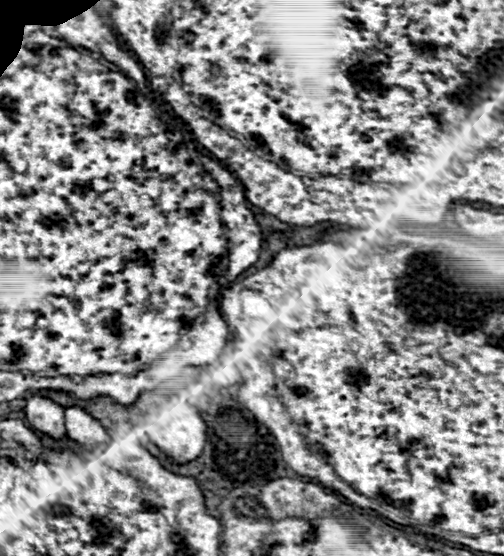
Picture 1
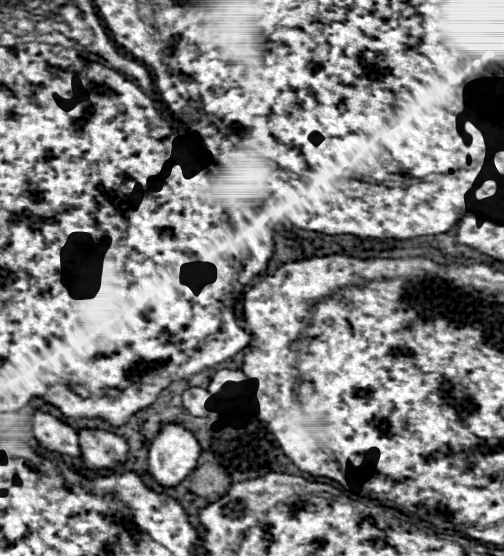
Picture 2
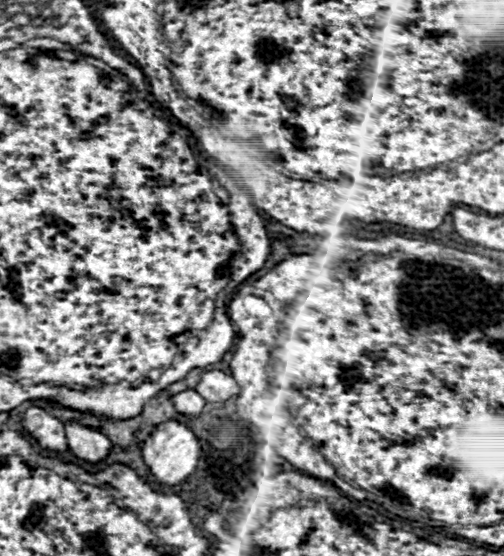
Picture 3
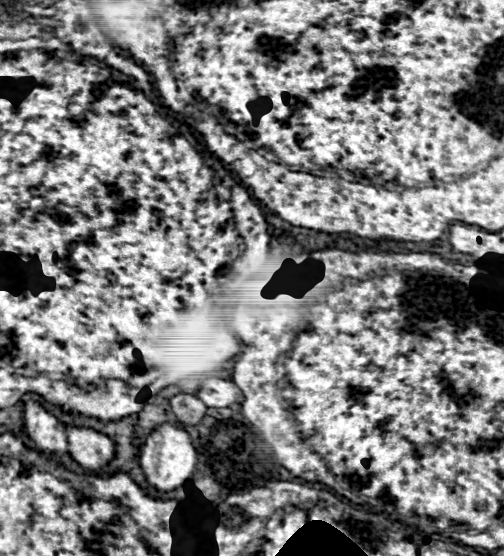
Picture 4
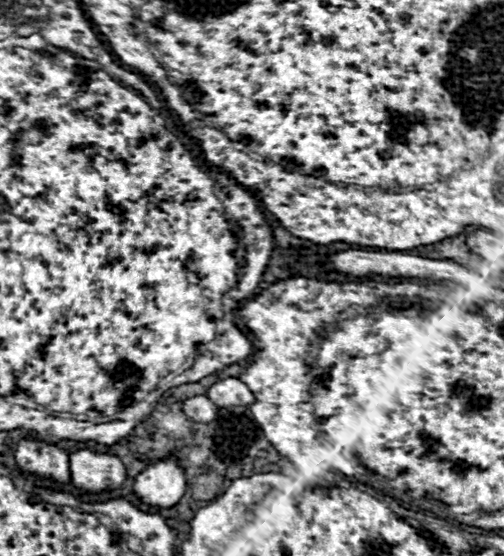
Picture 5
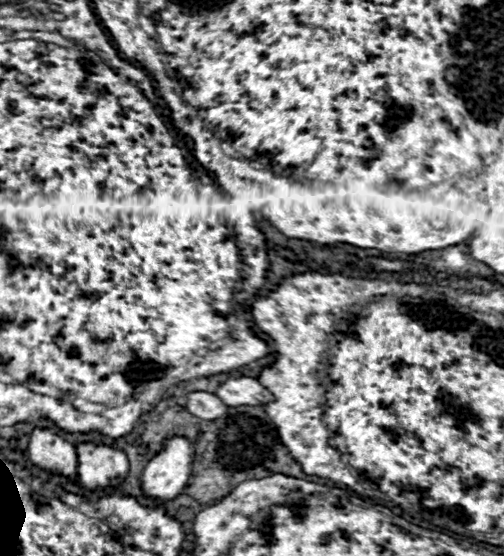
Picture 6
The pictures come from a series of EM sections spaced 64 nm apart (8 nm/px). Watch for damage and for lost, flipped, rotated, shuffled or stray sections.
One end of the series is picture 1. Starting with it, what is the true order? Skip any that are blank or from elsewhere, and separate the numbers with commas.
1, 3, 4, 2, 6, 5

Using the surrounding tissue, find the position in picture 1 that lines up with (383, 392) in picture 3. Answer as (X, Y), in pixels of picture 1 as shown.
(387, 394)

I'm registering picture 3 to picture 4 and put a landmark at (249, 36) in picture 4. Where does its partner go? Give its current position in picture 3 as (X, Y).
(243, 36)

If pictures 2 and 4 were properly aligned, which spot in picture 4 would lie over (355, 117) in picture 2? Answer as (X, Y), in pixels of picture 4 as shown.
(358, 116)

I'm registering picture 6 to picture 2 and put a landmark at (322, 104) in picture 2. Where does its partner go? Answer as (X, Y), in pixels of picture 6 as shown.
(318, 97)

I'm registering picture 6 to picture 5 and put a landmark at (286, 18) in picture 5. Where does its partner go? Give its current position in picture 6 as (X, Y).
(280, 6)

